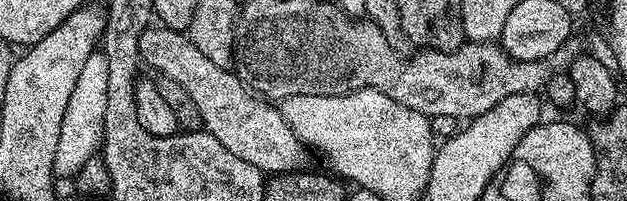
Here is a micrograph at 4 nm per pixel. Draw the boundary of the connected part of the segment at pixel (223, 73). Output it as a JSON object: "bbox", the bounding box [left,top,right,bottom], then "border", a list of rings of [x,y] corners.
{"bbox":[139,26,305,174],"border":[[[162,26],[146,28],[139,35],[139,54],[142,63],[146,67],[148,64],[149,67],[156,68],[160,77],[181,82],[181,86],[185,86],[185,90],[197,105],[197,110],[201,110],[203,128],[210,136],[217,138],[217,142],[221,142],[225,150],[237,154],[237,158],[245,158],[245,162],[257,166],[264,174],[290,172],[298,165],[295,163],[298,162],[299,155],[305,152],[305,148],[295,137],[295,131],[287,125],[282,111],[274,103],[258,101],[249,91],[248,85],[236,73],[236,77],[234,76],[231,68],[222,68],[217,66],[217,62],[209,62],[209,58],[205,58],[205,54],[201,54],[197,46],[193,46],[186,34]]]}

